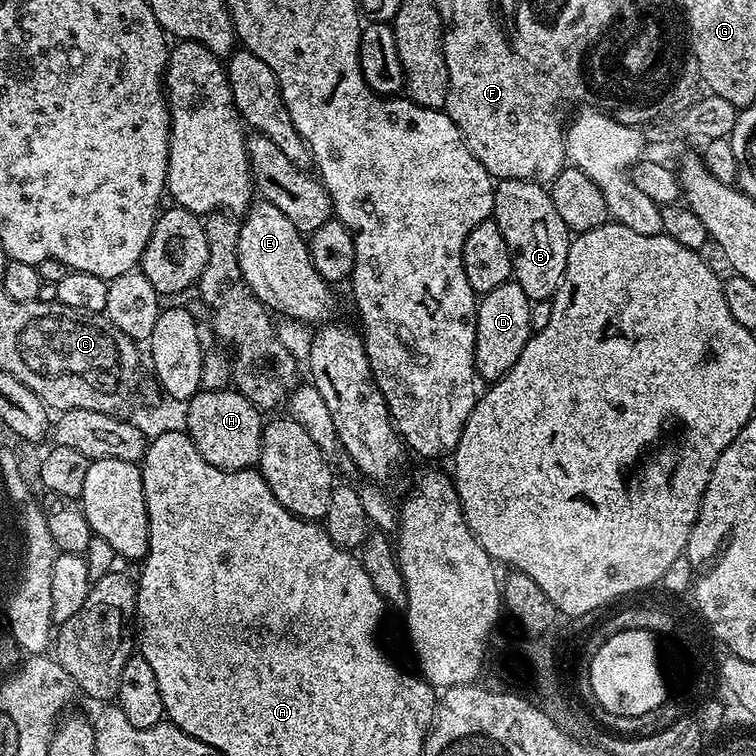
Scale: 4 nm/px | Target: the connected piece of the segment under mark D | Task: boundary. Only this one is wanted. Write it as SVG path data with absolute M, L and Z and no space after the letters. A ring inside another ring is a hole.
M514 282L498 286L479 297L474 313L476 325L476 370L481 381L500 380L518 362L518 354L526 346L532 328L533 301L528 299L526 290Z

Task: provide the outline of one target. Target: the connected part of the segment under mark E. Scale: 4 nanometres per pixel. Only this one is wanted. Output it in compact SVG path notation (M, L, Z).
M257 199L243 213L240 223L240 233L237 240L238 265L241 266L241 278L253 293L273 313L281 312L292 320L305 320L311 326L319 325L329 319L328 311L332 308L332 292L328 281L314 270L314 262L308 253L308 241L305 233L295 228L293 222L282 214L281 210L272 206L270 202Z

